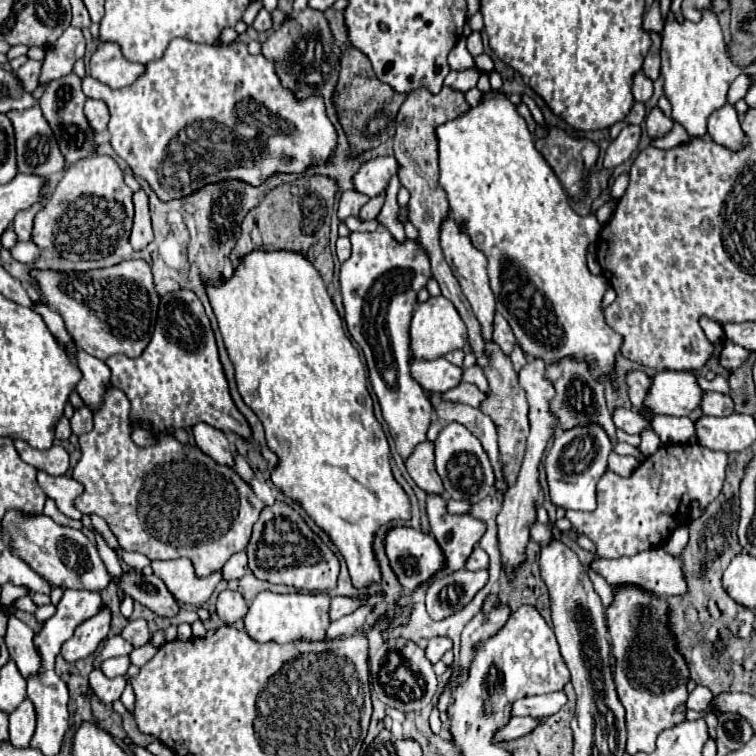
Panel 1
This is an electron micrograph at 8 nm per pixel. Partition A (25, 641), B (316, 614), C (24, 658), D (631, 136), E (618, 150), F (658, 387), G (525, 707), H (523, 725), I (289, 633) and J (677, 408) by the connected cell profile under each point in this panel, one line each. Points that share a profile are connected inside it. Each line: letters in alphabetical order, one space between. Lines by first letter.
A C
B I
D E
F J
G
H

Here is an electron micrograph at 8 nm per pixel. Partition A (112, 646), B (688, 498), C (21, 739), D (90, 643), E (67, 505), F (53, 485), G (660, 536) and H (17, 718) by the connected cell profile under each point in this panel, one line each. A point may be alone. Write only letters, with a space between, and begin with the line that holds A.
A
B G
C H
D
E F

